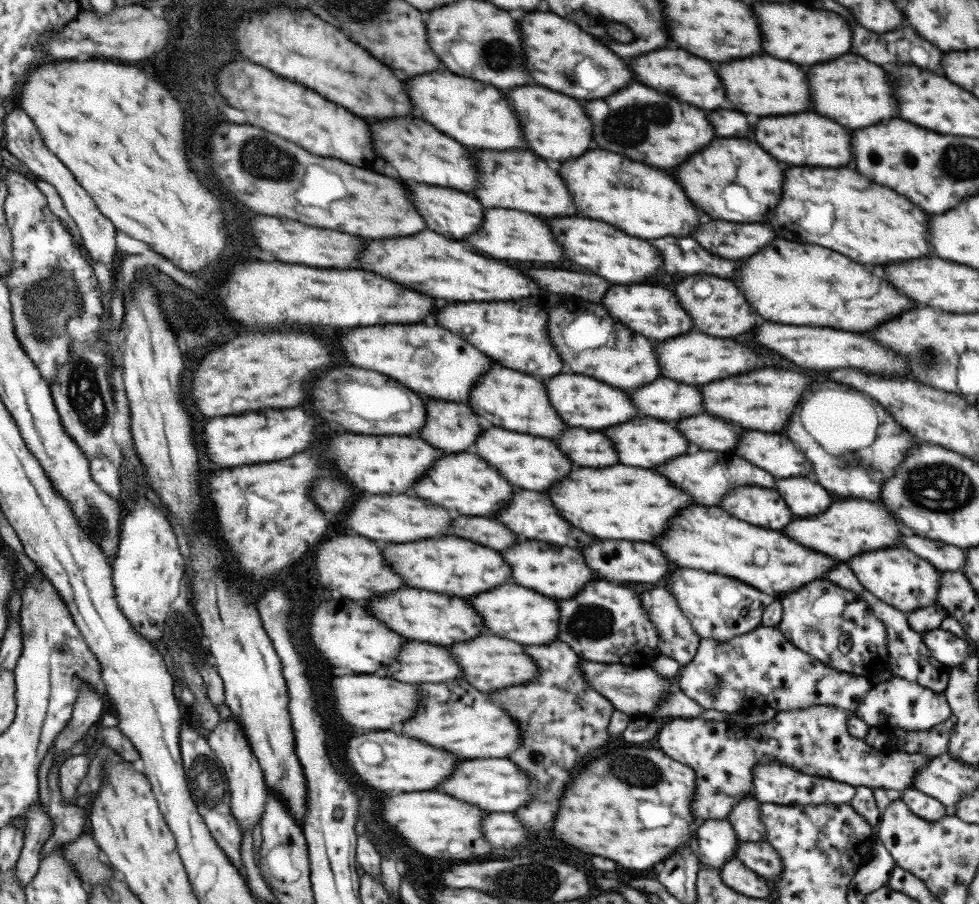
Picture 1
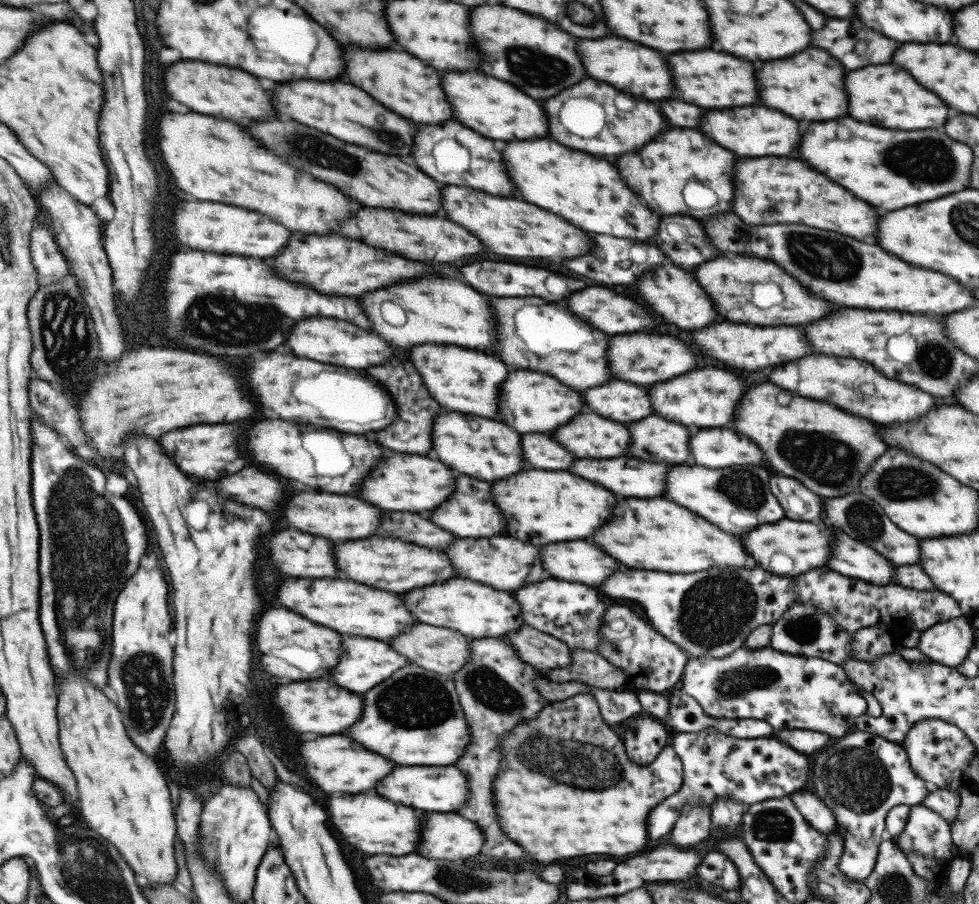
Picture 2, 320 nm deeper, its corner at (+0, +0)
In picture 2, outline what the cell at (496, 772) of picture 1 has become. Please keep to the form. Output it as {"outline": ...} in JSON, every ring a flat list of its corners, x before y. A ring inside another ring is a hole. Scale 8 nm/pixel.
{"outline":[[395,766,395,774,383,786,377,786,375,792,391,798,391,802,429,812,453,812,467,800,465,774,457,772,455,766]]}

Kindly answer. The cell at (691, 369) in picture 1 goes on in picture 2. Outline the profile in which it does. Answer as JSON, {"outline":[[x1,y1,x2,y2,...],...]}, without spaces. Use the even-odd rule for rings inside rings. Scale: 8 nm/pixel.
{"outline":[[635,332,627,336,613,336,607,344,607,364,611,364,609,370,613,372,613,378,631,382,631,384,655,384,669,380,673,376,685,374,697,366,697,356,685,346,681,340,673,336,655,336,655,334,645,334]]}

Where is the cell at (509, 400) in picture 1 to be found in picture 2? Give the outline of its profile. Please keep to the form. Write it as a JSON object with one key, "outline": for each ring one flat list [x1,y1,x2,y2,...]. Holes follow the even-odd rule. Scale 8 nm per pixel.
{"outline":[[423,344,413,346,409,350,409,360,422,378,425,388,439,402,439,406,463,412,463,414,477,414,481,418,495,418,497,420,497,392,499,384,503,382,507,370,505,366,481,352,465,350,457,346,437,346,437,344]]}

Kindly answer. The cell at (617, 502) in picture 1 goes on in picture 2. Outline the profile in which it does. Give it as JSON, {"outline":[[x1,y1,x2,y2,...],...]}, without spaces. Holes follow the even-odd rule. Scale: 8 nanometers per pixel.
{"outline":[[525,470,513,474,503,482,493,482,491,492,493,498,497,494,495,506,499,506,507,522,507,530,503,534,509,538,527,540,533,546,591,536,593,528,599,528,607,522,609,510,615,502,615,496,597,484,571,476,569,472,547,470]]}

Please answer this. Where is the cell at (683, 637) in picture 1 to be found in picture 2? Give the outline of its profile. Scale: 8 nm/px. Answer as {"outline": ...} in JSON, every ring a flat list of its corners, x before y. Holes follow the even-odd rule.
{"outline":[[613,605,605,610,598,634,596,653,621,670,625,682,635,690,661,694,672,688,680,680,689,660,686,652,659,634,648,620,624,606]]}

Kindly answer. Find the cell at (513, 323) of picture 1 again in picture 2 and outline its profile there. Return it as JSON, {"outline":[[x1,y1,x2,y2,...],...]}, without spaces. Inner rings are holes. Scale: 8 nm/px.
{"outline":[[419,278,419,282,399,282,399,286,387,286,383,290,373,290,367,294,361,294,357,298,363,298,363,310,371,314,371,328,379,330,391,346,397,348,409,348,425,342,435,344,455,344,463,348,477,348,477,350,491,350,491,344,495,340,495,322,493,314,489,312,487,298,479,296,473,288,451,280,451,278],[383,302,397,304,405,312,405,322,401,326,391,326,385,322,381,314]]}

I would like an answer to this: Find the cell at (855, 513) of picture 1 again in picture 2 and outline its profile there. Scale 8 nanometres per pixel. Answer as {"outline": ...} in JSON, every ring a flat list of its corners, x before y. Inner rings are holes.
{"outline":[[787,518,775,524,757,526,755,530,747,532,741,538,743,538,743,548,757,562,759,568,771,574,791,577,797,577,798,574,806,573,809,569,826,566,831,546,831,532,823,524,795,522]]}

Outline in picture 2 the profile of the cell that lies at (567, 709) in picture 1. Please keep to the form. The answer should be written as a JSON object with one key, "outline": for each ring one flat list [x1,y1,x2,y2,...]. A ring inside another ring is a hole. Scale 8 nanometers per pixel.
{"outline":[[469,638,469,645,467,662,451,675,469,731,469,746,465,748,465,754,459,756,459,760,453,764,459,766,463,774,467,774,469,798,465,806,461,806,455,814,475,822,483,832,484,841,479,856,489,856,495,860,515,860,523,854,523,850,499,832,489,786,495,770,499,768,497,746,500,744,500,736,511,727,533,718,547,704,534,687,534,678,537,675,545,677,547,670,533,668,523,662,514,648,501,638]]}

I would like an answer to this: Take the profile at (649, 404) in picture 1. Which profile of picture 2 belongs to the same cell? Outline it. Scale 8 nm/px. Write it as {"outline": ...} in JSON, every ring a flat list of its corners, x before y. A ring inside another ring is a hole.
{"outline":[[619,380,585,390,583,402,591,412,619,422,635,422,651,414,645,388]]}

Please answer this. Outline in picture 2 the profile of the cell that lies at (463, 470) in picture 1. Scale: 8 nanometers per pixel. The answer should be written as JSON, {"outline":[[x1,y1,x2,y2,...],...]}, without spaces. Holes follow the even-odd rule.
{"outline":[[387,450,387,458,379,462,379,470,371,474,371,482,359,490,357,498,371,502,371,506,379,506,381,510,401,510,401,512,421,512,433,510,441,504,453,490,453,474,447,466,437,460,429,460,425,456,413,454,397,454]]}

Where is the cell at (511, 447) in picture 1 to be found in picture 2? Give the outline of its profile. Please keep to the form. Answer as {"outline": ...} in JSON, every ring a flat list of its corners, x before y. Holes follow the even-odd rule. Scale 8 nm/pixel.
{"outline":[[457,412,437,414,431,426,431,440,433,440,431,450,435,452,435,458,439,462,471,478,491,482,525,468,519,448,519,434,501,422,493,422,481,416]]}

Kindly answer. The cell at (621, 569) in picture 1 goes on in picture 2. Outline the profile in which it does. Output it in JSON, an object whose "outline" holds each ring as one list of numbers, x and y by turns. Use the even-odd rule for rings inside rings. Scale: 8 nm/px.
{"outline":[[583,540,541,546,539,554,543,570,549,576,567,582,581,582,587,586,603,582,613,570,619,568,613,558]]}

